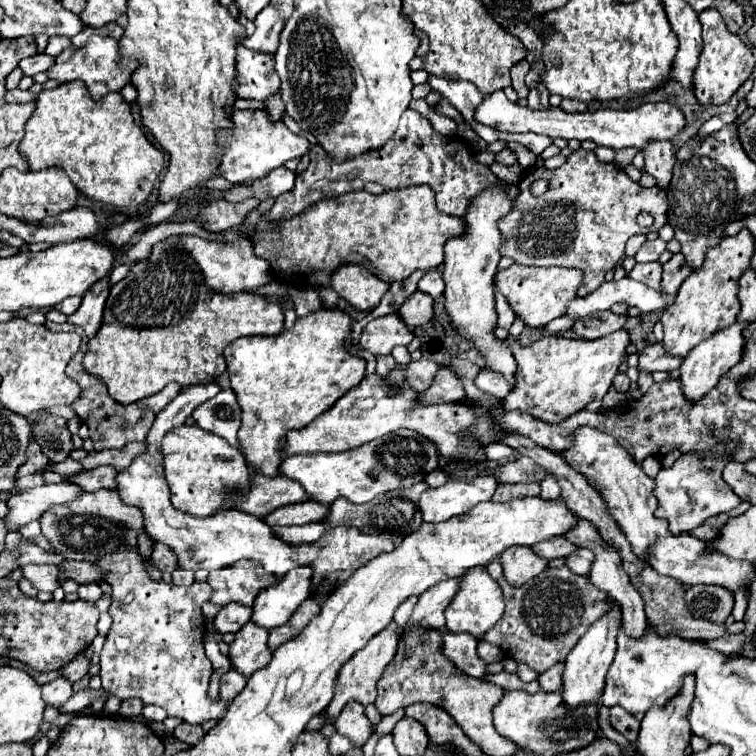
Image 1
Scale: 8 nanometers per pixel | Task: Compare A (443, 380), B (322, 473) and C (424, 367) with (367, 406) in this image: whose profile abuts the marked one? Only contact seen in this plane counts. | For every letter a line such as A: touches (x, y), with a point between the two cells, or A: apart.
A: touches (436, 403)
B: touches (367, 442)
C: touches (406, 382)

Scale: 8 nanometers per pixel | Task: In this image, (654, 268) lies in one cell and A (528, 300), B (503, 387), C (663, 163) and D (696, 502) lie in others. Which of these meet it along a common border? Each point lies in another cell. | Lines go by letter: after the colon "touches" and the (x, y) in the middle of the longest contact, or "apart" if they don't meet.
A: apart
B: apart
C: apart
D: apart

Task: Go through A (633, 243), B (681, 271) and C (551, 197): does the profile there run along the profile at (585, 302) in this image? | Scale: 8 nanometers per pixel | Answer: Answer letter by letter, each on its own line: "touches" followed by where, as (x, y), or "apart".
A: apart
B: touches (666, 294)
C: touches (591, 291)

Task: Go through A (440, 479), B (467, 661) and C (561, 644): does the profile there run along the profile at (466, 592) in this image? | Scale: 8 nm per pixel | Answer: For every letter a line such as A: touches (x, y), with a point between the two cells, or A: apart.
A: apart
B: touches (462, 631)
C: touches (502, 596)

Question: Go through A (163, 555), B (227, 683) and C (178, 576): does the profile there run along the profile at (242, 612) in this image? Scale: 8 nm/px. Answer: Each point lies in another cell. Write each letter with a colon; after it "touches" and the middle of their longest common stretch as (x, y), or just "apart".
A: apart
B: apart
C: apart

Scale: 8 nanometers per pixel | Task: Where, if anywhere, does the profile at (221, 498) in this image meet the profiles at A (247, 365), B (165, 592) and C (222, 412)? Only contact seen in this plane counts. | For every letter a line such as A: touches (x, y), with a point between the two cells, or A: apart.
A: touches (244, 455)
B: apart
C: touches (216, 435)

